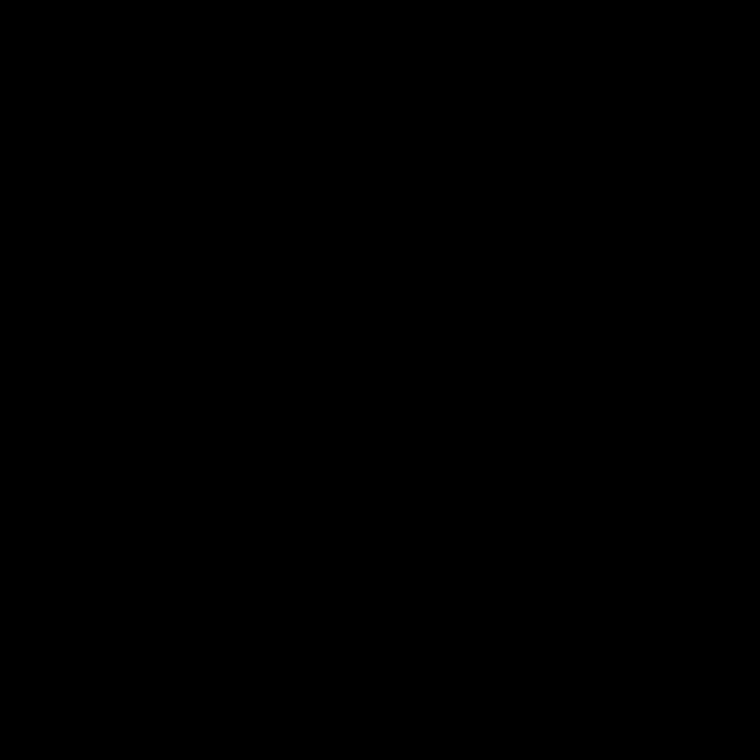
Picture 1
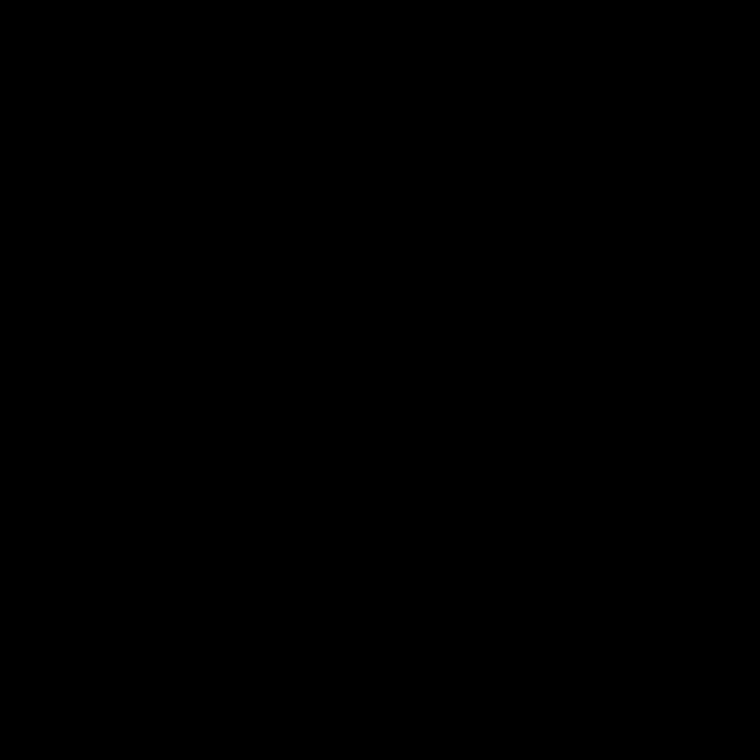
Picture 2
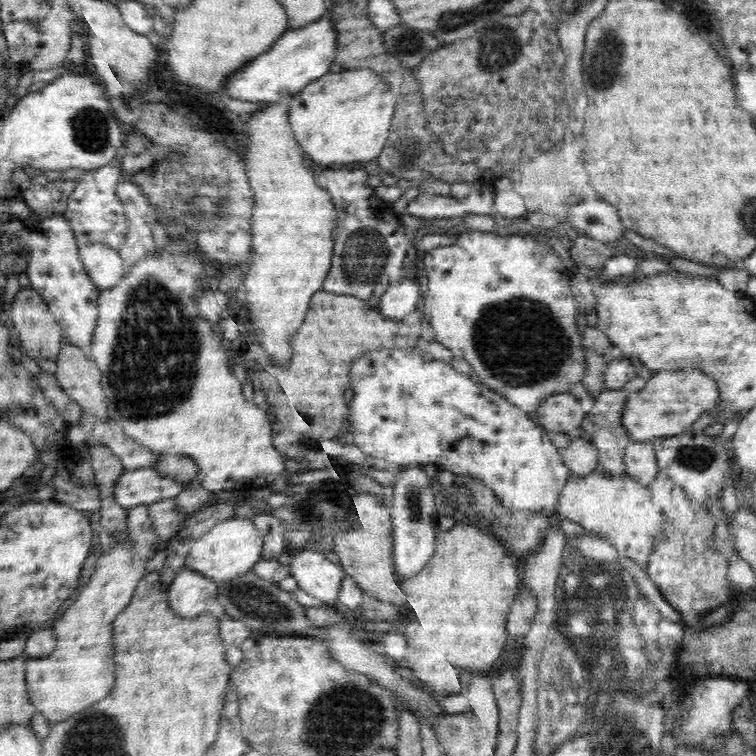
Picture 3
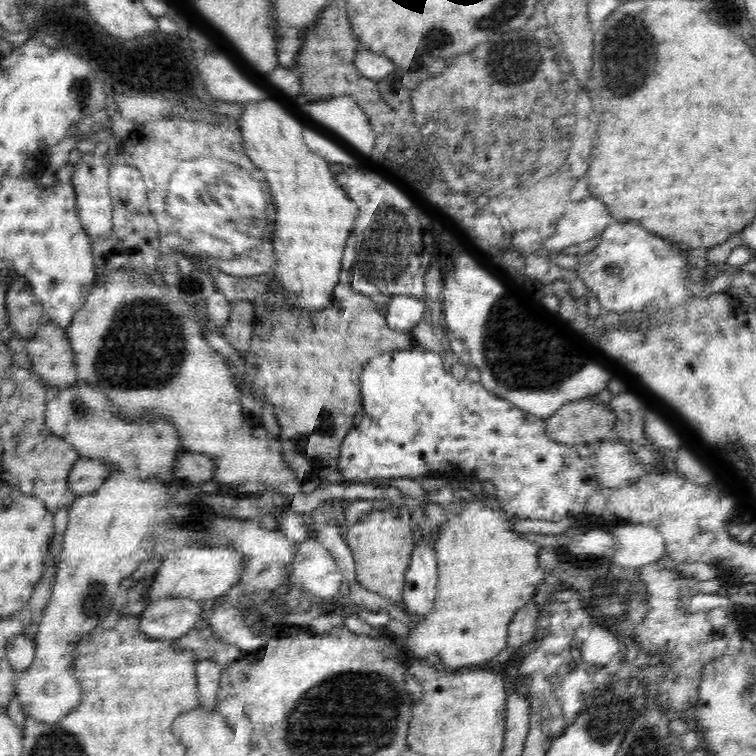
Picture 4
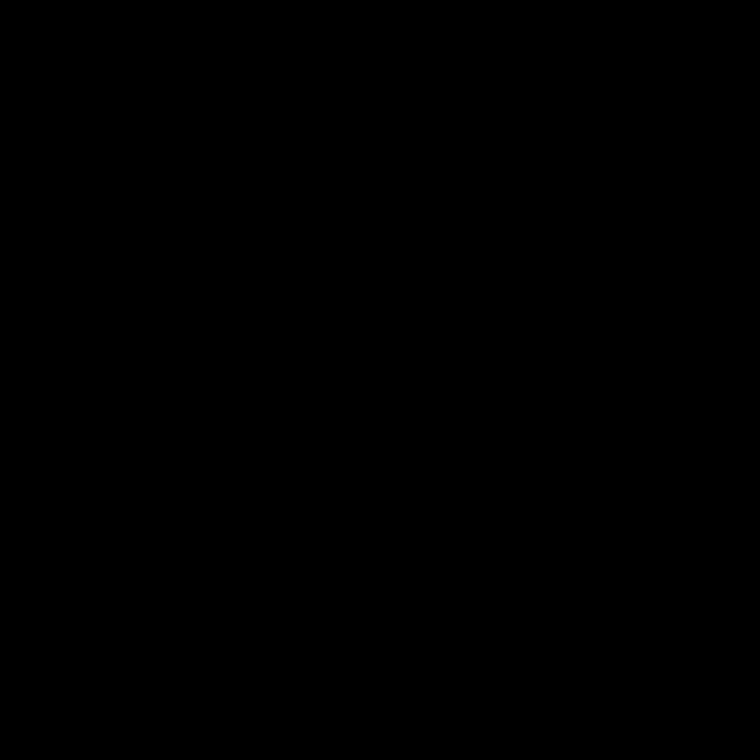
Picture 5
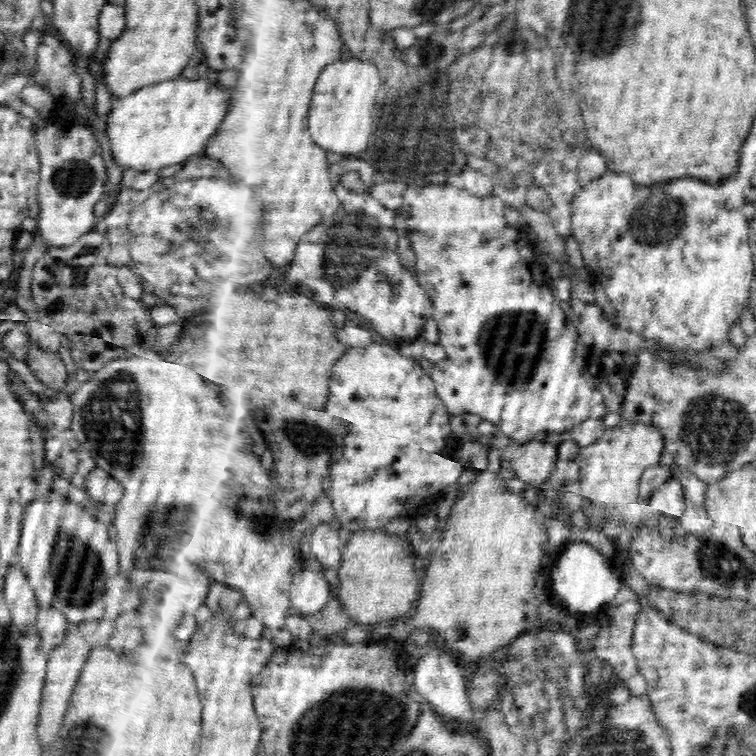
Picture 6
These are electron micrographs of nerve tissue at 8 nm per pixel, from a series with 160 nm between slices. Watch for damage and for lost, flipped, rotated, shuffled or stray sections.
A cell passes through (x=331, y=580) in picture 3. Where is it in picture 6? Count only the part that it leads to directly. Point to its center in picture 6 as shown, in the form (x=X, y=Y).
(x=309, y=590)

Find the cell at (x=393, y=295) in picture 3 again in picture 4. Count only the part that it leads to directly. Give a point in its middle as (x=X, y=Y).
(x=404, y=314)

